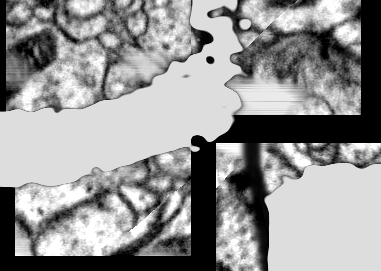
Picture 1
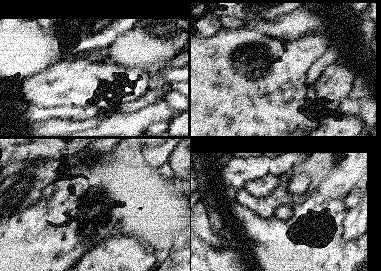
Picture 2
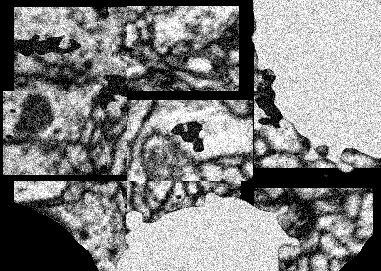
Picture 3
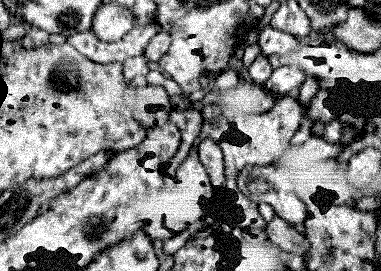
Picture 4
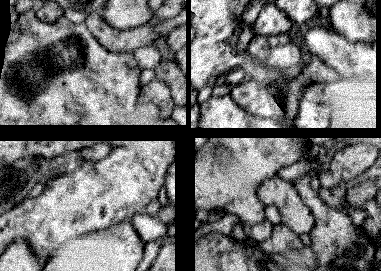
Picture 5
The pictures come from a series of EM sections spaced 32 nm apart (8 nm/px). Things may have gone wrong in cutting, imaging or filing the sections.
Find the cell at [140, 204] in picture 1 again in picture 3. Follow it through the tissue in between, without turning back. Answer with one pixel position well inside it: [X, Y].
[78, 157]

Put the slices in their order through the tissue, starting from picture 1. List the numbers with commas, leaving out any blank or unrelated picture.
1, 5, 4, 3, 2

